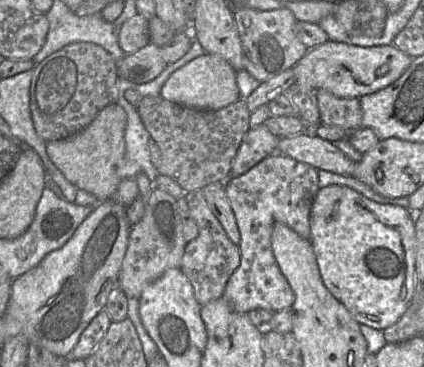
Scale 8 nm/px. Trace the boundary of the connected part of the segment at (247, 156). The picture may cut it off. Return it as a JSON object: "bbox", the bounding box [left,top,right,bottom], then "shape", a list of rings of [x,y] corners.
{"bbox":[231,124,279,176],"shape":[[[264,124],[250,128],[244,135],[232,161],[231,174],[240,176],[269,155],[278,153],[279,139]]]}

